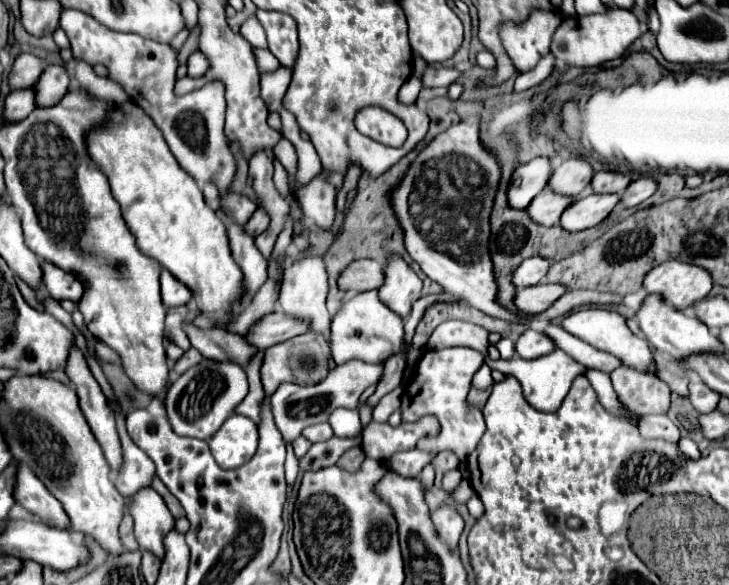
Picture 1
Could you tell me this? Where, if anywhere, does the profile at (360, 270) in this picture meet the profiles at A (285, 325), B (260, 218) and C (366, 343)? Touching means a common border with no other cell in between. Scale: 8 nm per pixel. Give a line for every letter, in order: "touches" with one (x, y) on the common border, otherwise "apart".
A: apart
B: apart
C: touches (362, 291)

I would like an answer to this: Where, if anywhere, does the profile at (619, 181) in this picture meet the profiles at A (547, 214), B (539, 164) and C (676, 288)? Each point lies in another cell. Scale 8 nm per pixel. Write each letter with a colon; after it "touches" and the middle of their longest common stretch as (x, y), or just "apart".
A: apart
B: apart
C: apart

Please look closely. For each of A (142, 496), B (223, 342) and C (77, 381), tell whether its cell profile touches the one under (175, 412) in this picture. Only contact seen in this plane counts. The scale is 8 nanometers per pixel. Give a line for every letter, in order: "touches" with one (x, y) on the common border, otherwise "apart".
A: apart
B: touches (224, 360)
C: apart

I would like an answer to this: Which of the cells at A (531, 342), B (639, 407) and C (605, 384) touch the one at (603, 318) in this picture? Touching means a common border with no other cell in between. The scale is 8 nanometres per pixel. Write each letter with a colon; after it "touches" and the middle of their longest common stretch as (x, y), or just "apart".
A: apart
B: touches (639, 370)
C: apart

